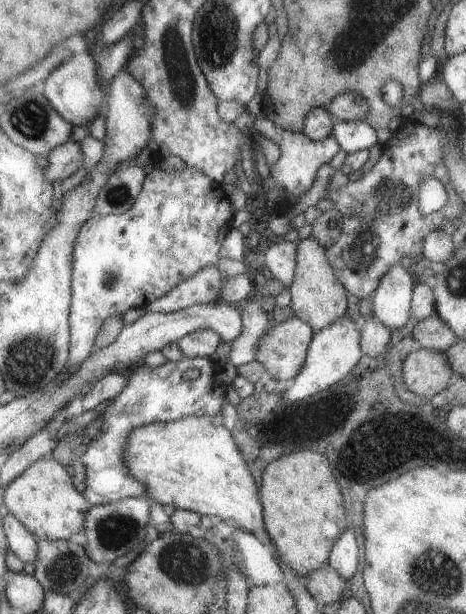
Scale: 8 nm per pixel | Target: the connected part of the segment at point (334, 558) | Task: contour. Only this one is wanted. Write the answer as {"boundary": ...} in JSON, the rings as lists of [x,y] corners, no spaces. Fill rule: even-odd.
{"boundary":[[[349,527],[335,541],[330,550],[328,562],[345,580],[353,578],[355,572],[357,572],[359,548],[353,527]]]}

